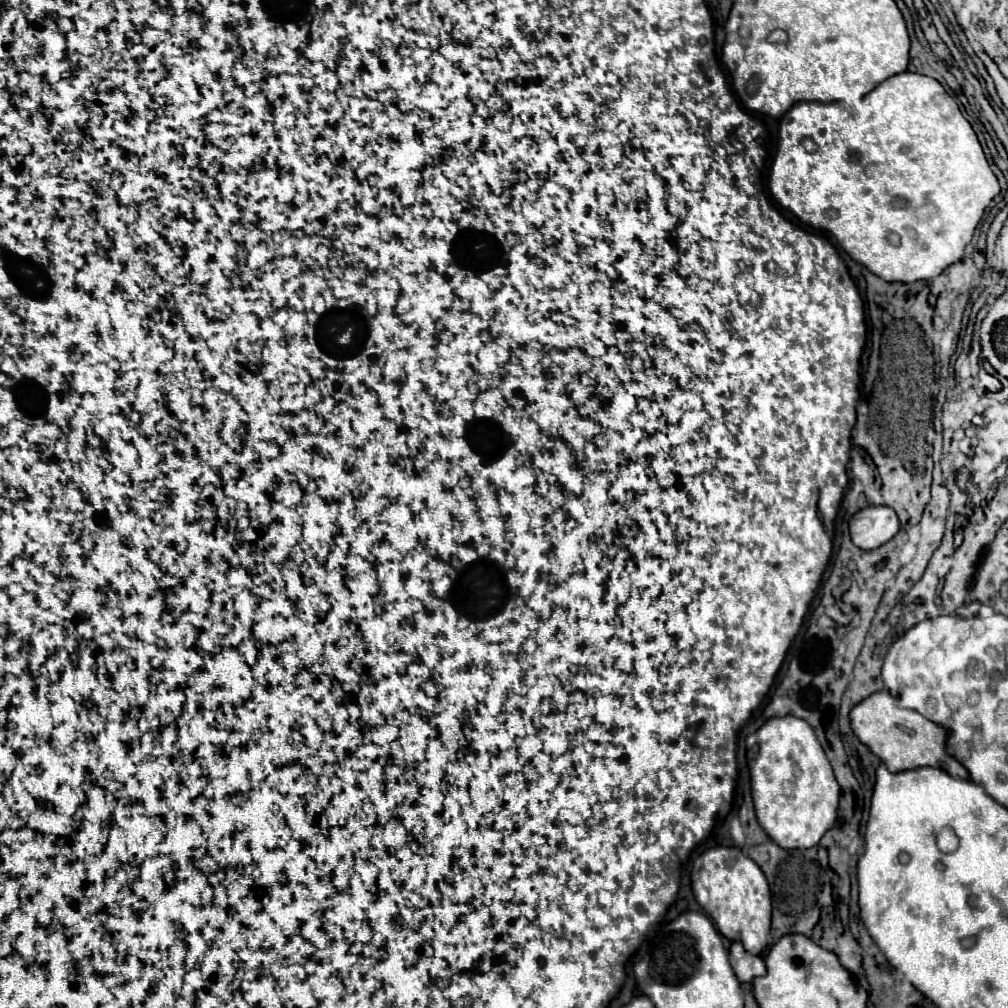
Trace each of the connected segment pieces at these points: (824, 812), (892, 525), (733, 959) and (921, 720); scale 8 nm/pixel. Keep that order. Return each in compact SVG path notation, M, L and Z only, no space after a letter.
M772 717L746 741L758 823L782 849L814 847L836 823L840 785L814 729L800 717Z
M866 505L850 519L850 537L860 549L876 549L890 541L898 529L896 511L884 505Z
M732 943L730 947L730 965L740 983L750 983L754 977L766 975L766 965L762 957L750 955L740 943Z
M878 691L878 693L870 695L868 699L860 701L850 711L850 723L852 723L854 735L864 745L868 745L870 751L876 757L880 757L892 773L928 765L928 767L944 769L952 777L968 779L968 771L954 757L950 757L944 749L946 747L946 731L916 711L900 709L896 705L896 699L888 691Z

